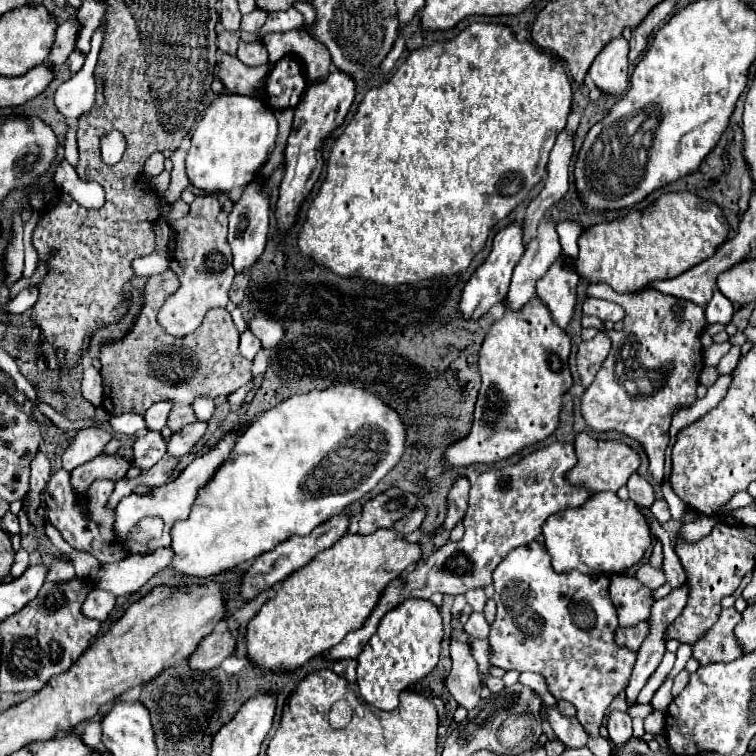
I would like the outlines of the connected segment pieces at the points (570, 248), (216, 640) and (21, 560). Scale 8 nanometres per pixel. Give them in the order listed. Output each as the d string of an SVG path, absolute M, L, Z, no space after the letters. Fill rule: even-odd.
M562 221L558 223L558 235L560 235L560 245L562 253L578 253L578 237L582 233L582 225L578 221Z
M210 633L206 639L200 641L198 649L188 657L188 665L194 671L210 671L218 667L226 657L234 651L234 637L226 633Z
M20 549L20 551L16 553L16 557L14 557L14 565L12 565L12 569L10 569L10 575L16 579L16 577L20 577L26 569L28 569L28 553L26 553L24 549Z

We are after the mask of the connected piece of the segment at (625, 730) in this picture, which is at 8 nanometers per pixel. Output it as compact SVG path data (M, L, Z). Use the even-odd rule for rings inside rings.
M612 711L608 715L608 735L616 745L626 743L632 737L632 721L626 711Z

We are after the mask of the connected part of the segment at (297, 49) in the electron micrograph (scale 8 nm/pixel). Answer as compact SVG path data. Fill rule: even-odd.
M294 29L286 33L266 33L262 37L270 53L270 63L280 61L284 55L298 55L306 67L308 81L324 79L330 73L330 53L328 49L316 41L306 29Z

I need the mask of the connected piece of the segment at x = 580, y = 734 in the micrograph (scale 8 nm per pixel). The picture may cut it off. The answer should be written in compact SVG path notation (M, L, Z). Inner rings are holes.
M556 707L546 711L546 719L550 721L556 737L570 749L580 749L588 743L588 733L582 729L582 723L576 717L564 717Z

